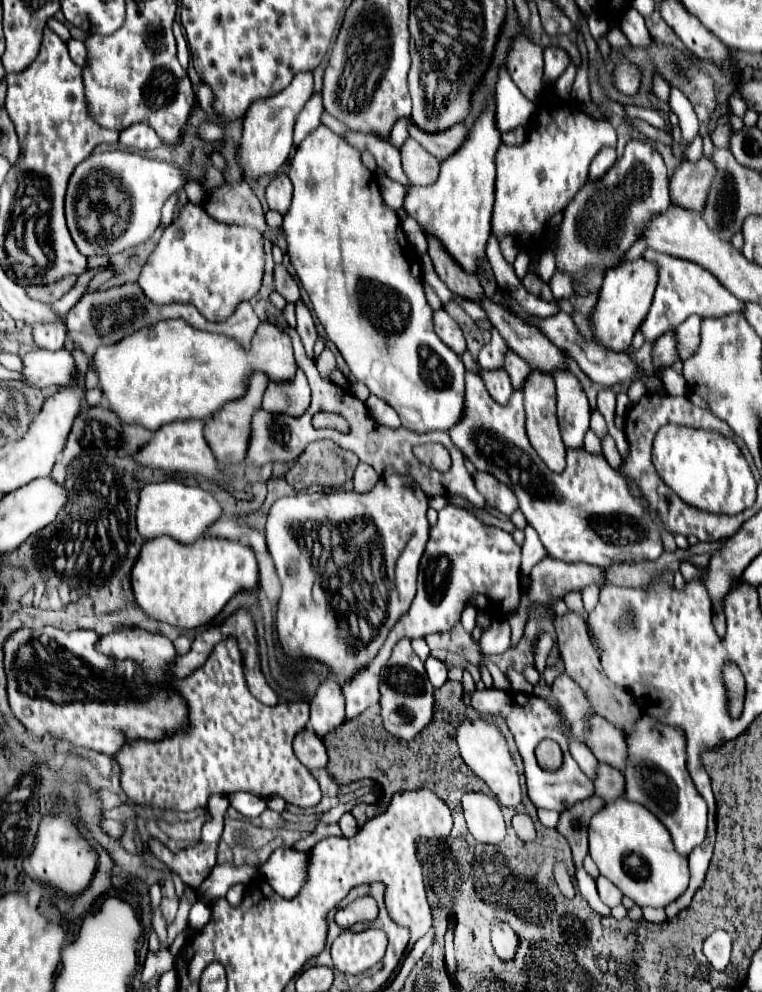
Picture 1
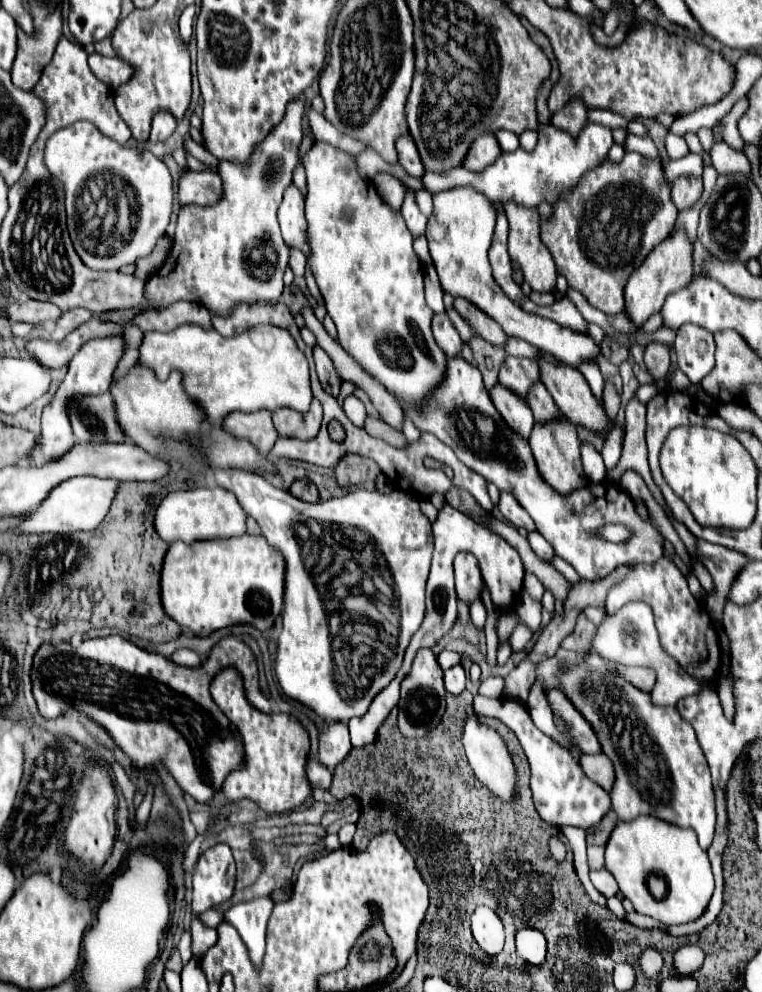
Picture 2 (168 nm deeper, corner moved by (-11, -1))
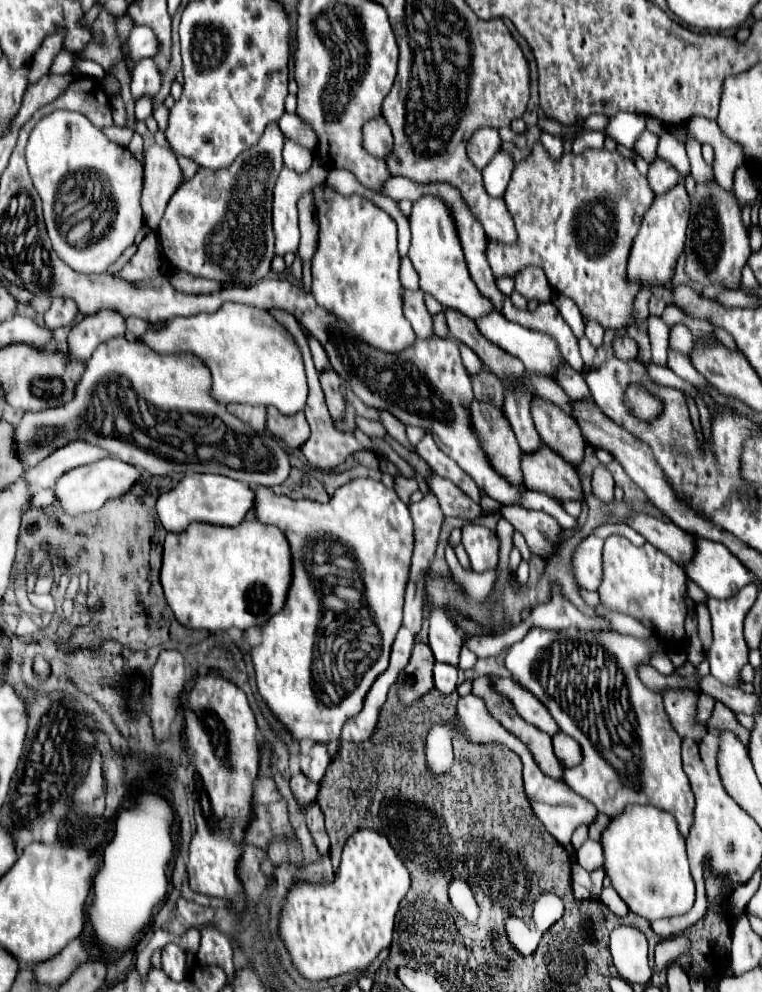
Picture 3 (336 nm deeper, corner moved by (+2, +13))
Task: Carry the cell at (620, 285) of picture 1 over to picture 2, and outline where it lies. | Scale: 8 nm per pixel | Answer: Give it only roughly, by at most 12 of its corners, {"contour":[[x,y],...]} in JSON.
{"contour":[[680,229],[652,249],[624,289],[626,317],[642,327],[694,275]]}

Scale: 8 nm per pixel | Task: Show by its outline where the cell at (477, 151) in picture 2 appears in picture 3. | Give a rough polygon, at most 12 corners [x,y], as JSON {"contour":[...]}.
{"contour":[[485,127],[469,139],[467,155],[483,169],[501,149],[499,131]]}

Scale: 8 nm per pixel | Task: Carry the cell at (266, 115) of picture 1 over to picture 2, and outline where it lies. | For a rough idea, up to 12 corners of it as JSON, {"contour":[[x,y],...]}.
{"contour":[[306,95],[222,161],[224,197],[182,205],[146,281],[160,311],[218,317],[278,301],[288,247],[276,211],[292,183]]}

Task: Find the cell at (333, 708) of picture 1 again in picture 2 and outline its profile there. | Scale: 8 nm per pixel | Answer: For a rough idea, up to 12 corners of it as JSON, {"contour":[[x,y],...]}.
{"contour":[[328,721],[318,759],[334,769],[352,749],[348,723]]}

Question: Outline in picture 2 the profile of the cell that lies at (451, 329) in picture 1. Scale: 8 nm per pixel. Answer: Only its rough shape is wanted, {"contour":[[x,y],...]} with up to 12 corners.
{"contour":[[446,313],[434,315],[432,333],[442,351],[460,355],[464,341]]}

